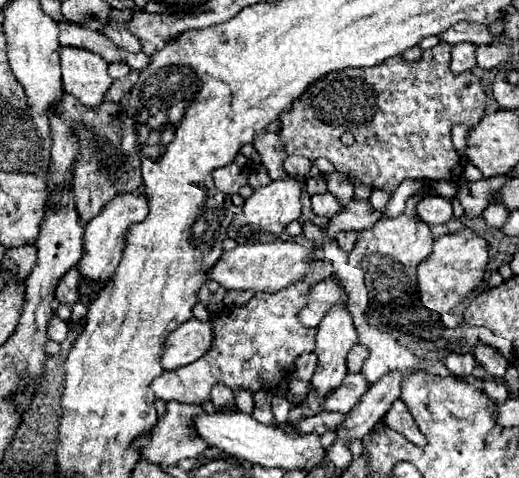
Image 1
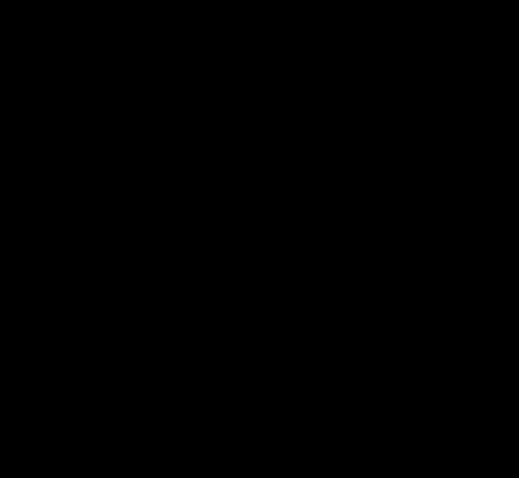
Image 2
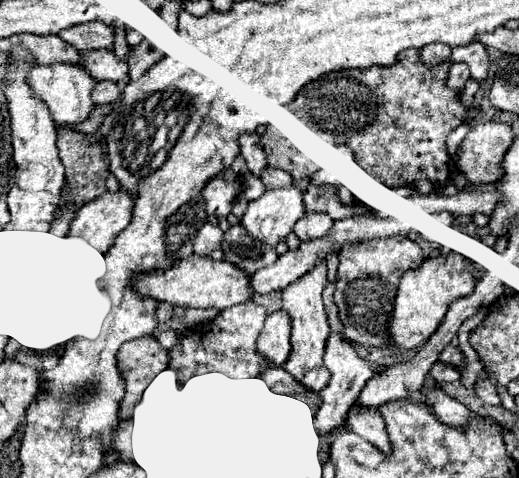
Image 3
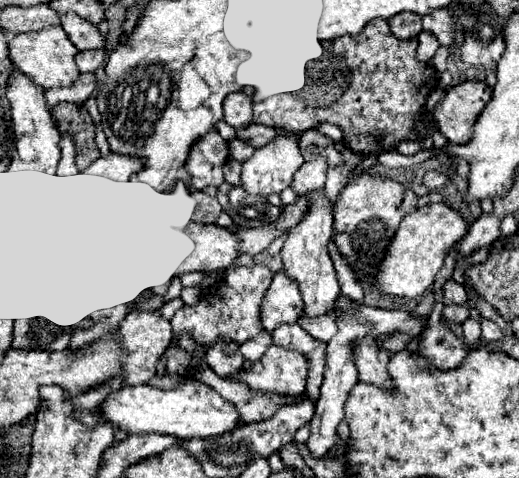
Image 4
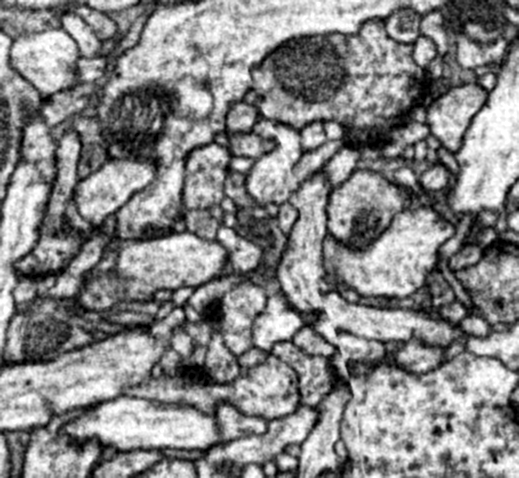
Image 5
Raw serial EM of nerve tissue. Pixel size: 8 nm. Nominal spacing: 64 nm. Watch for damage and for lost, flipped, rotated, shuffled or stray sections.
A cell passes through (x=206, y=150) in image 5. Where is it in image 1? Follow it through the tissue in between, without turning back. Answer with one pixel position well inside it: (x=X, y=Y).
(x=229, y=179)

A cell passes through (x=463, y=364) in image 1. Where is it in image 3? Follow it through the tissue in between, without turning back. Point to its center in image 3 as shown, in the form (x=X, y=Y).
(x=443, y=373)

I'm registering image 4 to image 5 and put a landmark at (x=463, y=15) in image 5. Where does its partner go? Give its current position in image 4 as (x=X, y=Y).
(x=462, y=12)

